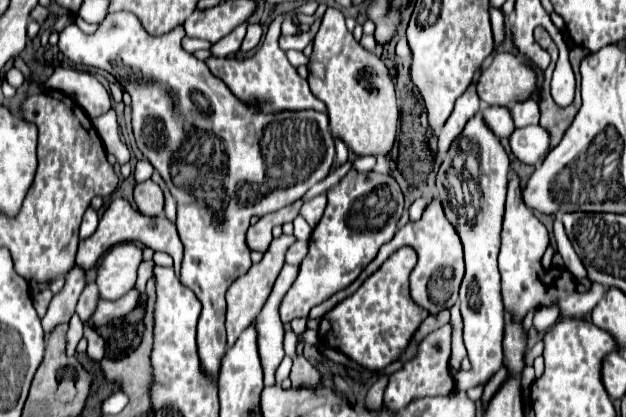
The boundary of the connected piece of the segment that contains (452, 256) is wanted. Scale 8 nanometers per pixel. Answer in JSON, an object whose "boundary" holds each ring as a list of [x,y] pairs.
{"boundary":[[[438,200],[430,202],[430,206],[424,210],[424,216],[418,222],[408,222],[404,228],[400,228],[396,232],[396,236],[386,242],[378,251],[374,260],[362,271],[358,278],[344,290],[336,292],[332,298],[328,298],[326,302],[318,304],[316,308],[310,310],[310,318],[322,318],[326,312],[330,312],[338,302],[342,302],[344,298],[352,295],[362,285],[364,280],[371,276],[380,266],[387,260],[390,254],[403,246],[410,246],[416,250],[418,254],[418,264],[410,274],[410,296],[416,304],[420,304],[424,310],[428,310],[428,314],[438,314],[442,312],[446,306],[454,306],[454,302],[458,300],[458,288],[464,276],[464,258],[462,258],[462,244],[460,238],[456,234],[456,230],[452,228],[452,224],[446,220],[442,204]]]}

